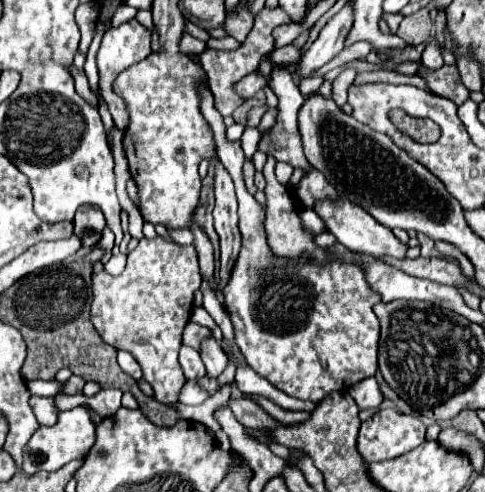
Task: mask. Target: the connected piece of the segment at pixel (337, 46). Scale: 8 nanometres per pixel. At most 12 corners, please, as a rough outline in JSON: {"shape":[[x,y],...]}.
{"shape":[[345,4],[297,64],[301,80],[343,50],[353,24]]}

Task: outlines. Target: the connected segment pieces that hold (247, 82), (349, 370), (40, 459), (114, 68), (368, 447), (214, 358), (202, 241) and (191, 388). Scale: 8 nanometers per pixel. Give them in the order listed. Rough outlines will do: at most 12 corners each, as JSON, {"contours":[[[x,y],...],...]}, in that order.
{"contours":[[[259,70],[235,84],[237,94],[251,98],[267,86]],[[201,112],[239,200],[223,290],[277,390],[321,402],[377,372],[381,302],[355,264],[277,258],[243,150]],[[85,406],[41,426],[25,446],[23,472],[85,458],[95,422]],[[135,18],[109,28],[97,52],[101,96],[125,130],[129,114],[113,80],[151,54]],[[383,408],[361,424],[365,462],[397,458],[422,444],[419,418]],[[213,336],[201,342],[199,352],[207,374],[225,370],[225,352]],[[191,224],[201,274],[209,278],[213,290],[213,246],[201,228]],[[187,380],[179,400],[197,406],[209,398],[197,380]]]}

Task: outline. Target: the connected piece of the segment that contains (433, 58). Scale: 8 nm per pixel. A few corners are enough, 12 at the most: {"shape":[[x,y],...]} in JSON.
{"shape":[[435,38],[427,43],[421,61],[435,70],[444,65]]}

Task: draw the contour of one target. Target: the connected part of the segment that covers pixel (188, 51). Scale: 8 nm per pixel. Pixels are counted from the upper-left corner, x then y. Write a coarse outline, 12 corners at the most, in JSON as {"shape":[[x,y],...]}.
{"shape":[[183,32],[180,52],[186,56],[200,54],[206,43]]}

